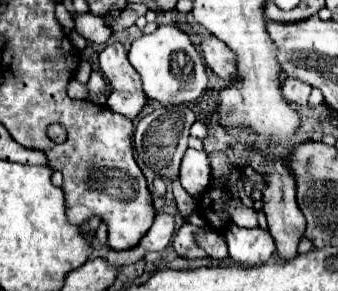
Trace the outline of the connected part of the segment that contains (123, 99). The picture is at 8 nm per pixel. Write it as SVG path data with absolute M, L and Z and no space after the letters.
M112 42L100 52L100 70L114 88L108 96L108 108L134 120L144 106L144 90L138 72L128 62L128 52L122 42Z

